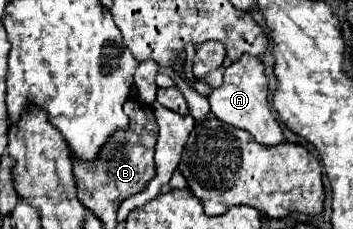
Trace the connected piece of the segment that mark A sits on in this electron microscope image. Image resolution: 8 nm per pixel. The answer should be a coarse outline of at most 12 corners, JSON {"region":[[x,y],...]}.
{"region":[[243,54],[209,96],[211,112],[263,146],[283,140],[259,58]]}

